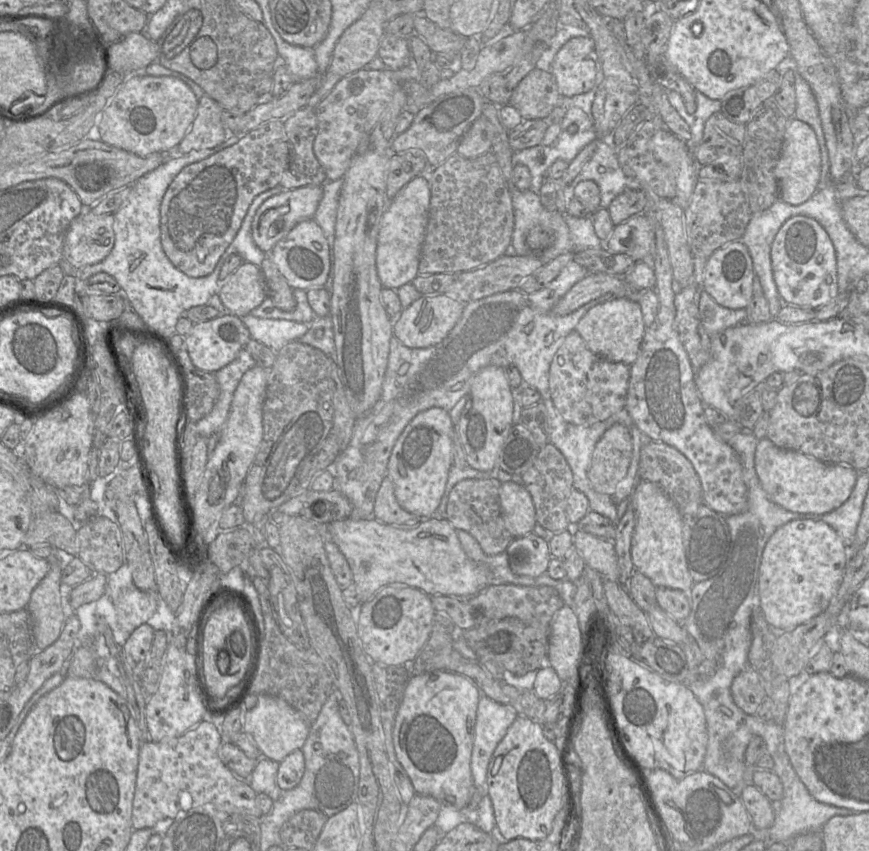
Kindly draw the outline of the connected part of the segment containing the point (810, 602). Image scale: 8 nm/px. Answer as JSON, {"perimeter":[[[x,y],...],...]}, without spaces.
{"perimeter":[[[793,520],[780,527],[764,549],[759,569],[760,610],[767,623],[785,633],[822,614],[837,593],[849,550],[836,531],[819,520]]]}

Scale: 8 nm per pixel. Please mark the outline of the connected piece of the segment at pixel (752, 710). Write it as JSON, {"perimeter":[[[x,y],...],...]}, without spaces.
{"perimeter":[[[750,666],[735,677],[731,693],[735,704],[748,715],[755,715],[767,698],[759,674]]]}

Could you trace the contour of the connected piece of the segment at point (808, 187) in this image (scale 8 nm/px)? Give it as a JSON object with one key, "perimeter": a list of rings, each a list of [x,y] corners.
{"perimeter":[[[795,117],[789,118],[781,154],[775,167],[779,189],[779,200],[790,205],[800,205],[810,199],[818,190],[821,174],[821,154],[813,128]]]}

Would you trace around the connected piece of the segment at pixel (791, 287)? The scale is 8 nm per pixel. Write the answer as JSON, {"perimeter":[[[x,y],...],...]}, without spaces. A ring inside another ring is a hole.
{"perimeter":[[[808,216],[789,218],[772,242],[770,257],[778,293],[788,303],[788,307],[818,309],[839,296],[834,246],[824,228],[815,219]]]}

